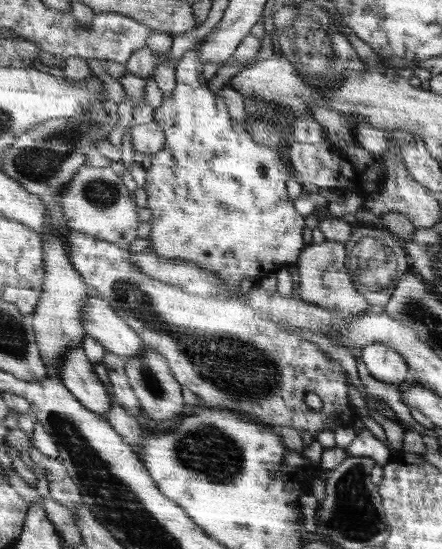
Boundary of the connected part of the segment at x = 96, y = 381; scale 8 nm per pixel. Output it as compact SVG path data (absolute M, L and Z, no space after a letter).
M82 345L74 347L64 357L61 378L80 402L107 418L109 410L113 407L114 395L100 378L96 366L86 356L86 350Z

